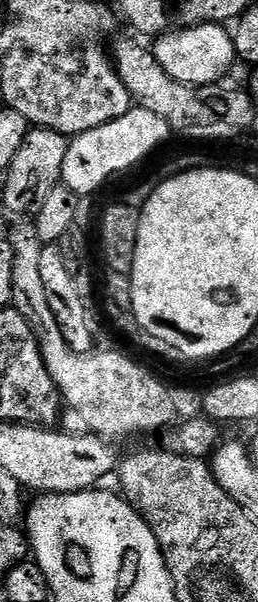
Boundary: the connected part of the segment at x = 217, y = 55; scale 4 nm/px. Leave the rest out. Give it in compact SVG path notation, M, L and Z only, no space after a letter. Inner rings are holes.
M203 24L191 28L180 28L171 34L160 36L154 43L156 45L153 45L153 52L163 70L173 79L186 85L218 86L222 82L219 80L234 65L237 65L235 38L222 24Z

